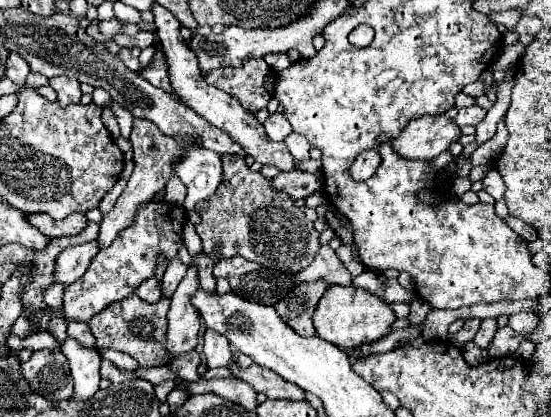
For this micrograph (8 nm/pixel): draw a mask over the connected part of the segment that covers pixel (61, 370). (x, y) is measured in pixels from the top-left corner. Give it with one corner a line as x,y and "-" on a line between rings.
60,350
34,352
32,358
22,364
22,374
28,384
48,400
68,400
74,392
70,368

